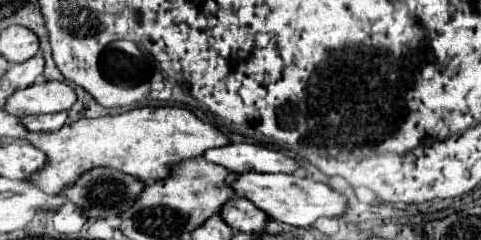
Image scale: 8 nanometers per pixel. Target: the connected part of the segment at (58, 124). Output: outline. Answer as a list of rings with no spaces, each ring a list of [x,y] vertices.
[[[58,112],[58,114],[44,114],[44,116],[26,116],[20,118],[22,126],[28,132],[54,132],[62,128],[68,120],[68,112]]]

